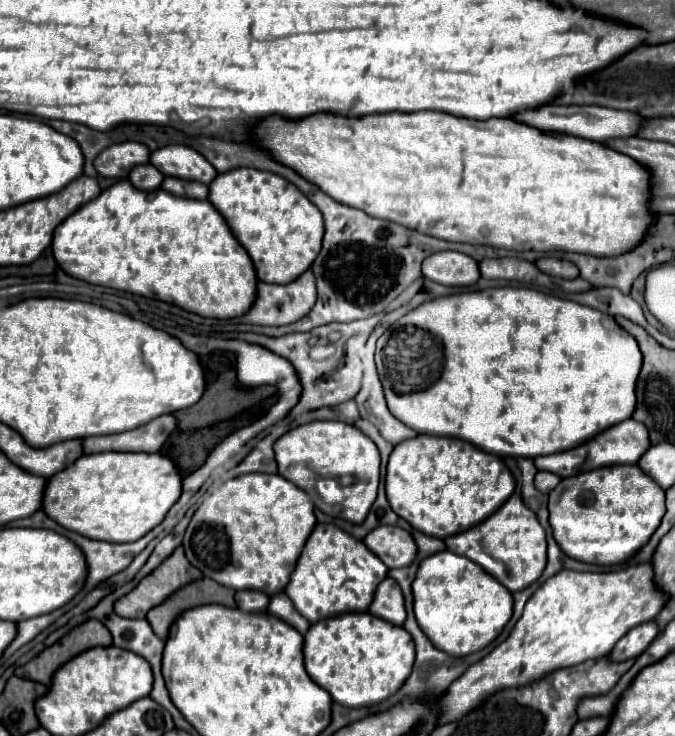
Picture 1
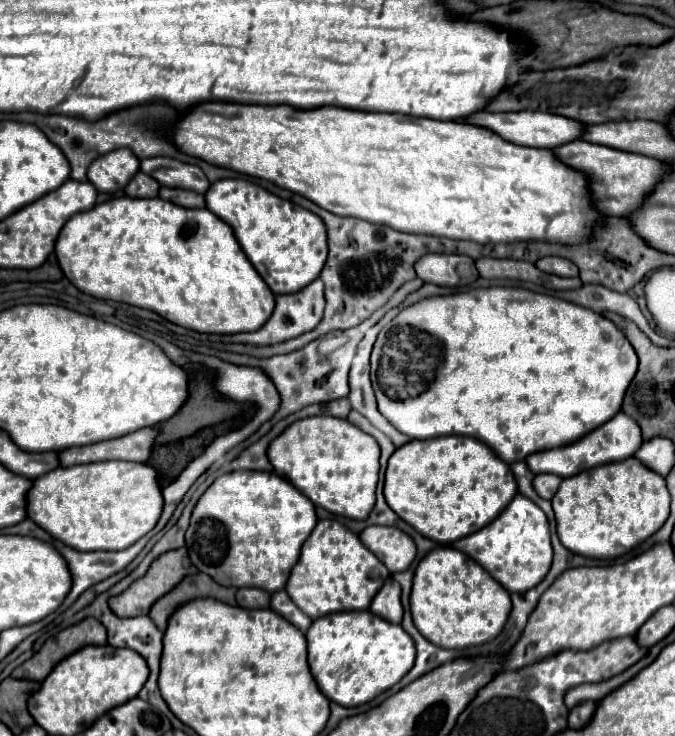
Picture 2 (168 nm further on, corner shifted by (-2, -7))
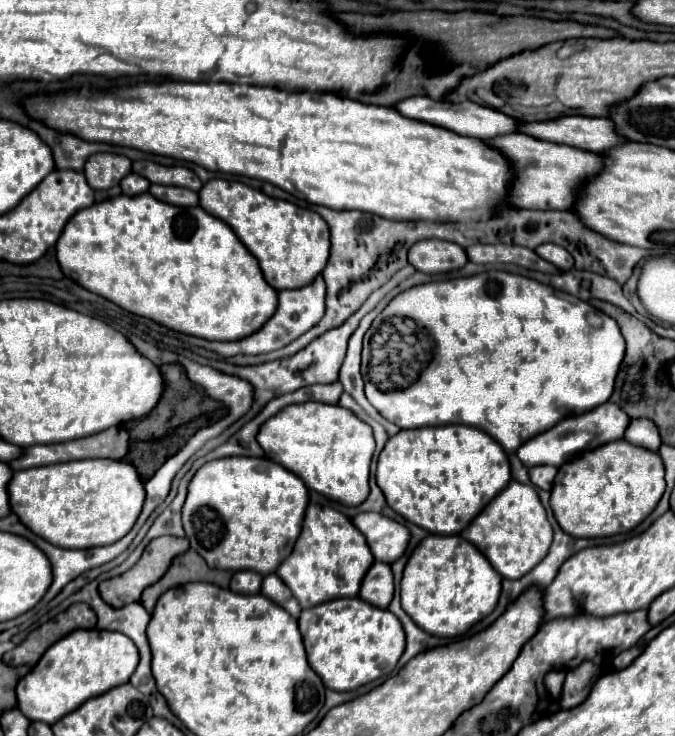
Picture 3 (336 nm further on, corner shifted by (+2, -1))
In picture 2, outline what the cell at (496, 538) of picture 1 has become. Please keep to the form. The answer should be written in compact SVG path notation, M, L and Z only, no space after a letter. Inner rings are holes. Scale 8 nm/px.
M516 494L508 508L496 520L492 520L492 524L484 526L472 536L456 540L452 546L478 562L508 592L526 592L534 588L548 574L552 564L552 546L546 514L522 494Z

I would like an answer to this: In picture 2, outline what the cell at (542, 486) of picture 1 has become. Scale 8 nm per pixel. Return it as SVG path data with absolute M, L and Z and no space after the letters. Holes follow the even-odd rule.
M540 474L534 478L534 490L538 492L538 496L552 500L552 496L556 494L558 486L560 486L562 478L560 476L552 476L552 474Z

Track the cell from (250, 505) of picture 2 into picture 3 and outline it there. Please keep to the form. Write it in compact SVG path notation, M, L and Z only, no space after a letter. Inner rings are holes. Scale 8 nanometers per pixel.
M230 456L202 464L188 484L188 496L182 506L182 522L190 548L194 548L210 568L254 570L262 576L276 572L276 566L292 552L300 534L304 510L308 506L308 488L296 474L268 458Z

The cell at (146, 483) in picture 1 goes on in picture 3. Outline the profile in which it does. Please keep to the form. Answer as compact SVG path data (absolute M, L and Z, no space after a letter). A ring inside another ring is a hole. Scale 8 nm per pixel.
M76 460L14 472L8 484L10 508L34 534L60 548L94 548L120 540L134 526L142 504L144 488L132 464L120 460Z

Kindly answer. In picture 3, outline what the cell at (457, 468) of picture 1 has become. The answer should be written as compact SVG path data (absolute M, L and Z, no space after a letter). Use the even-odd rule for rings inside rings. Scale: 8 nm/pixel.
M462 424L400 430L400 434L386 442L376 470L376 484L386 496L388 506L430 534L460 534L510 480L510 462L504 448L486 432Z

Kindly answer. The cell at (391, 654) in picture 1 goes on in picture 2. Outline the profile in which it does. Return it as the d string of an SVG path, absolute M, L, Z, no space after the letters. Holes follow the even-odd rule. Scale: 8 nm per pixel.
M370 610L322 616L312 622L306 640L308 664L318 688L340 706L360 706L374 700L400 682L416 660L416 648L404 628L380 620Z

